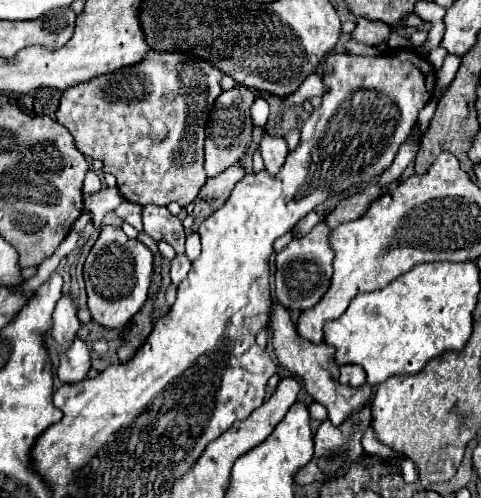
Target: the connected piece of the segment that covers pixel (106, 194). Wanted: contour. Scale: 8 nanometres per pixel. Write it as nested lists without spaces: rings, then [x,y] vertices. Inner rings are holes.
[[[117,187],[101,190],[99,194],[83,196],[84,210],[92,212],[92,222],[100,229],[104,216],[124,201]]]

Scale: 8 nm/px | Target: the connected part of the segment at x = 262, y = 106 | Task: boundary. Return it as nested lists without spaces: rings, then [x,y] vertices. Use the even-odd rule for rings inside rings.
[[[258,96],[256,100],[254,100],[254,104],[252,104],[252,120],[254,120],[254,126],[260,126],[260,124],[264,124],[264,120],[268,120],[268,102],[262,98],[262,96]]]

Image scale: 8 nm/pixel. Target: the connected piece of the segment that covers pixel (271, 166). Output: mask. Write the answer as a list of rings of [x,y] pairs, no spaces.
[[[264,136],[264,142],[260,142],[260,154],[264,158],[268,174],[276,176],[278,170],[284,166],[284,160],[288,156],[286,140],[278,138],[278,136]]]

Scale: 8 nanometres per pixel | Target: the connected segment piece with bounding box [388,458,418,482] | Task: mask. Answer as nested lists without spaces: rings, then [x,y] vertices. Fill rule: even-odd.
[[[390,458],[388,462],[402,466],[402,476],[404,476],[406,482],[416,482],[418,480],[418,468],[416,468],[416,464],[412,460],[396,460],[396,458]]]

